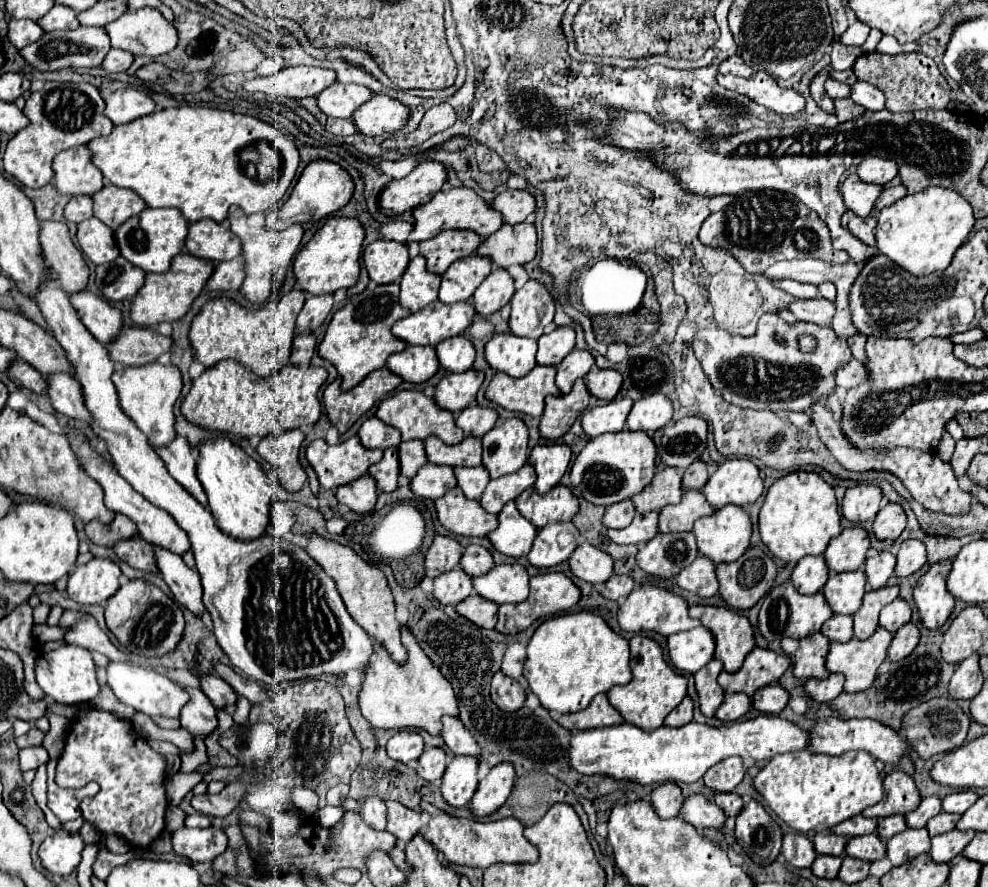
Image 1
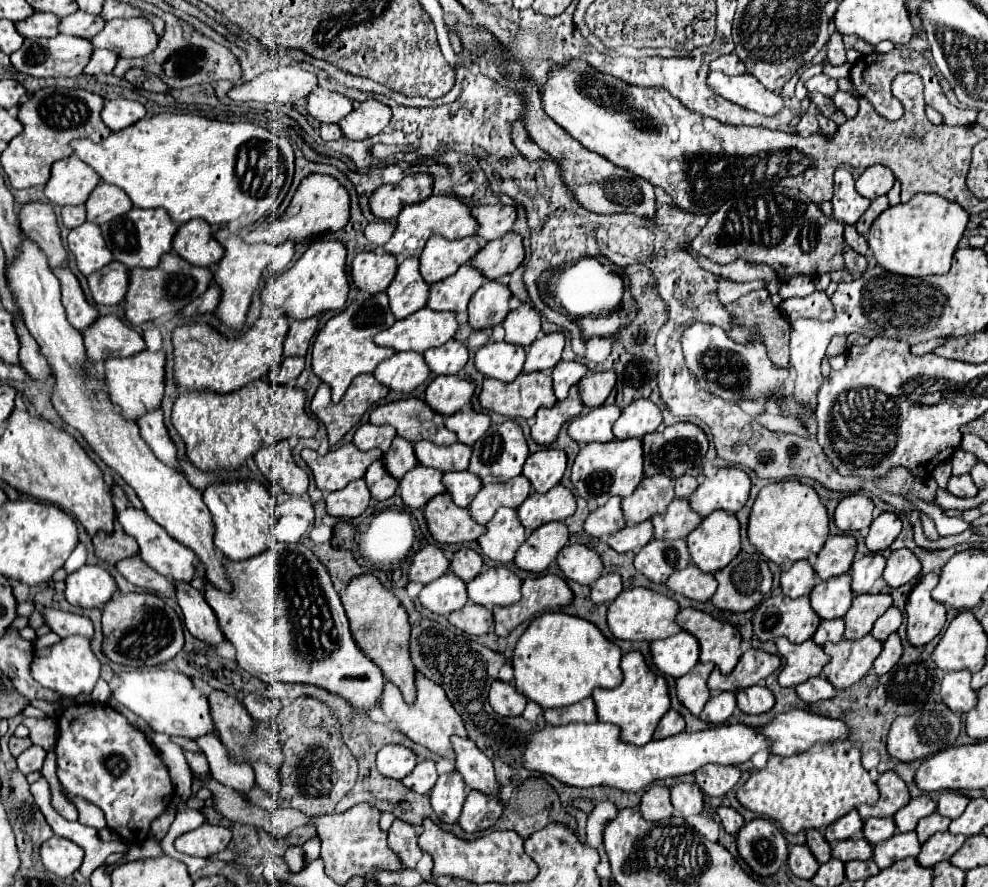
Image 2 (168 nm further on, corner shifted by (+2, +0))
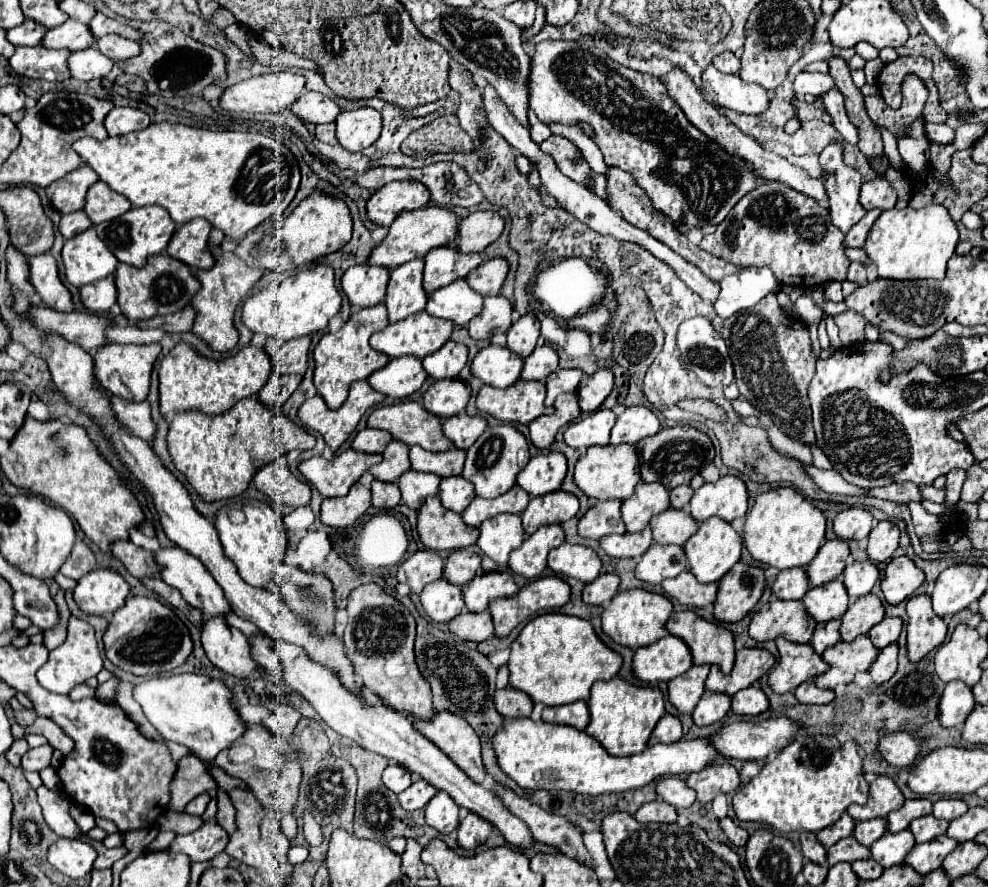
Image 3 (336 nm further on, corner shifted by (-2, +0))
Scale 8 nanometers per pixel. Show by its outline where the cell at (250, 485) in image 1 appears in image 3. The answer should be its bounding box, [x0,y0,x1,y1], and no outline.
[215,500,287,588]

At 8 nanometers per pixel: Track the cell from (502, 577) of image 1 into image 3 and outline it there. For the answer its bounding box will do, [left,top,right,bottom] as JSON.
[463,572,519,612]

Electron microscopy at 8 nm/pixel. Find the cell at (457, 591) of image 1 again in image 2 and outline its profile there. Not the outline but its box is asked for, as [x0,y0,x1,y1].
[419,572,469,616]

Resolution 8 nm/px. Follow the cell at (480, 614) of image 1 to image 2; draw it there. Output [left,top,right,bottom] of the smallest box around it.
[447,602,493,636]

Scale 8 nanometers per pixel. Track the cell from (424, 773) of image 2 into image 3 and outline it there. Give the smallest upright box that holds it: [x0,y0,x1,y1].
[399,778,437,810]

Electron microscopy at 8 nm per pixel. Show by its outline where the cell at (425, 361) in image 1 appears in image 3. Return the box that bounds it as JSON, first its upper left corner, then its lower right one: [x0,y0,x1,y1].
[367,356,427,398]

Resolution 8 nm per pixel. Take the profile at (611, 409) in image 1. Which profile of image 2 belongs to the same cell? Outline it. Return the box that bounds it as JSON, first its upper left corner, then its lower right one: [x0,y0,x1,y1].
[567,406,621,446]

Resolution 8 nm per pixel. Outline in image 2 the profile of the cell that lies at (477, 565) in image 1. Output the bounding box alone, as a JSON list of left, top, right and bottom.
[449,548,483,582]

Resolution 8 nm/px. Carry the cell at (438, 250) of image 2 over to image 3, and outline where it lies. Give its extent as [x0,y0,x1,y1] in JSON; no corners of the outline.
[423,246,481,294]

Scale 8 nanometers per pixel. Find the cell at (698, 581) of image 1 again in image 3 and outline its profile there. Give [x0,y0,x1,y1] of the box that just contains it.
[661,572,717,608]

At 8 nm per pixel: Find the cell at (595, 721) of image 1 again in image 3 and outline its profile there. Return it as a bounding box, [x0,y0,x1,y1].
[543,700,589,730]

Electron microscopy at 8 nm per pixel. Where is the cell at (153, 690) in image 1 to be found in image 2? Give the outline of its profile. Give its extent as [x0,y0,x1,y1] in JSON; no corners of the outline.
[113,668,215,740]

